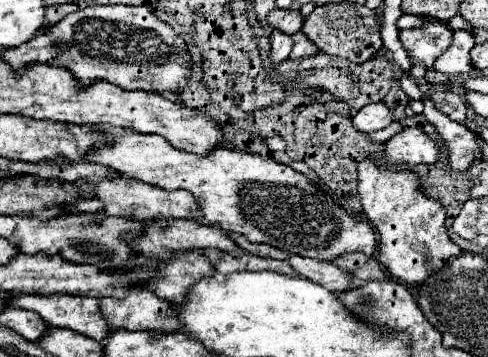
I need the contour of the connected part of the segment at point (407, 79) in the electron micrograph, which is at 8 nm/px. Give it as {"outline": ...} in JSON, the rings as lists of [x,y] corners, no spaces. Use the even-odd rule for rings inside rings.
{"outline":[[[402,71],[398,75],[398,85],[410,99],[420,99],[420,89],[416,89],[416,85],[414,85],[414,81],[412,81],[412,77],[408,73]]]}

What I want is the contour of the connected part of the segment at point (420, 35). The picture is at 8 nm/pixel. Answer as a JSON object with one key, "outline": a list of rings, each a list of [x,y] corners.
{"outline":[[[430,21],[420,29],[400,31],[400,41],[412,65],[422,63],[428,71],[432,71],[434,61],[450,47],[452,31],[444,27],[442,21]]]}

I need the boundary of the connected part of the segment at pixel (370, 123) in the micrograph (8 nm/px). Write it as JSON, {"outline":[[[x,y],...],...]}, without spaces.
{"outline":[[[374,103],[374,105],[364,105],[358,113],[350,115],[354,129],[360,129],[362,133],[378,131],[384,129],[392,123],[392,113],[384,103]]]}

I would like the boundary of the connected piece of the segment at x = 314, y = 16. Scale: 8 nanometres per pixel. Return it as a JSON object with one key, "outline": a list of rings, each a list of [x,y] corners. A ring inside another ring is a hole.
{"outline":[[[342,1],[342,3],[320,5],[304,19],[304,25],[302,25],[300,31],[322,53],[328,53],[328,55],[334,55],[334,57],[344,57],[344,59],[354,61],[354,63],[364,63],[368,59],[372,59],[382,47],[378,15],[376,15],[376,11],[372,11],[372,9],[368,9],[366,5],[360,5],[360,3]]]}

